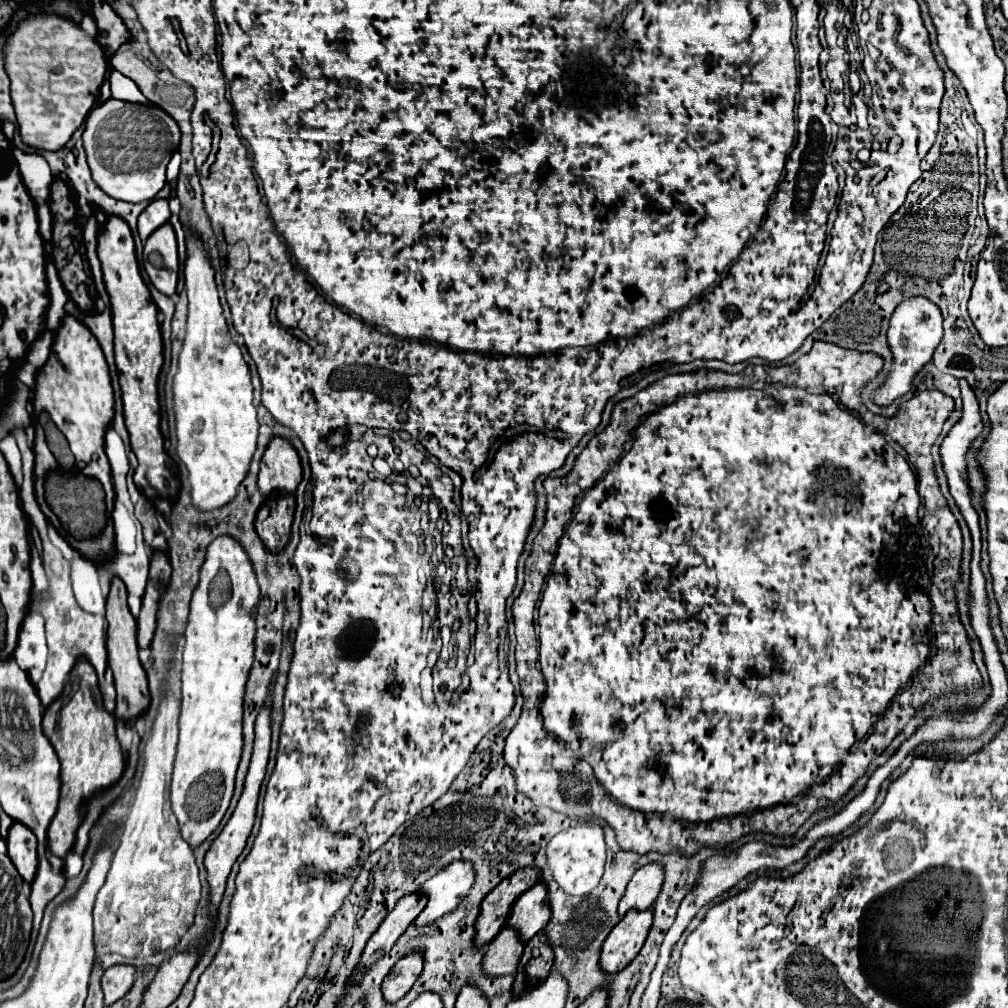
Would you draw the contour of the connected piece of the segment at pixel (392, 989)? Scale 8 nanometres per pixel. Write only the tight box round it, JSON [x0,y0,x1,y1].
[382,952,424,1002]

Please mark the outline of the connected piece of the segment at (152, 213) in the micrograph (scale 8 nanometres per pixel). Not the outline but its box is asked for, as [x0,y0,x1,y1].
[138,200,170,242]

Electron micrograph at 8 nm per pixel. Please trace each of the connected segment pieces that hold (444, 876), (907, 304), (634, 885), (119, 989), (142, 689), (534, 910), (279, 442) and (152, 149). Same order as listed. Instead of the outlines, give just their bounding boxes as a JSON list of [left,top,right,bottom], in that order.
[[414,860,474,926],[872,296,942,406],[618,864,664,916],[102,964,134,1004],[106,578,150,722],[506,882,550,942],[258,436,302,496],[84,98,180,202]]

